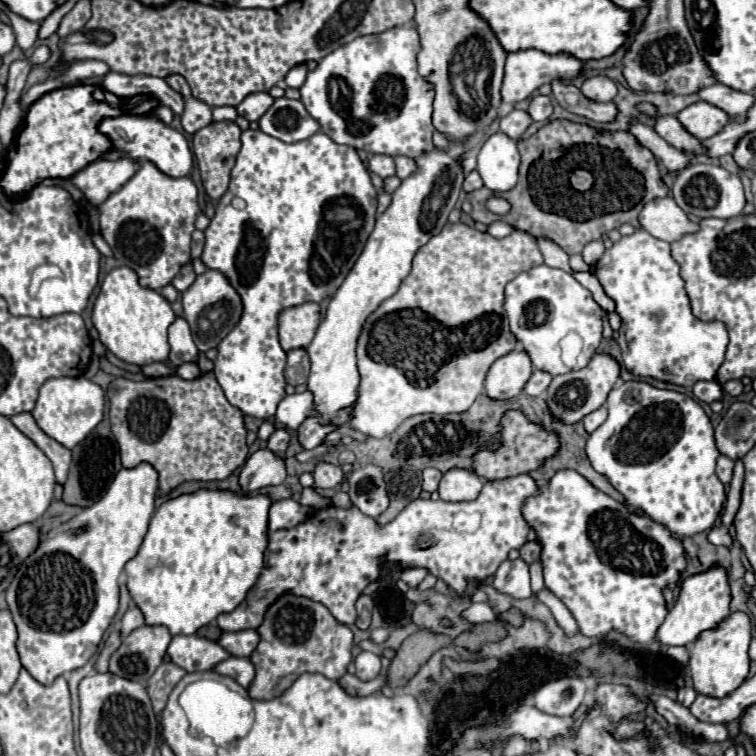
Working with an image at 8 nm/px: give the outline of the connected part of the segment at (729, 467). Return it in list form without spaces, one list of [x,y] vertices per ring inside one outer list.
[[[721,456],[717,460],[717,478],[723,484],[729,484],[731,482],[731,476],[733,476],[733,462],[727,456]]]

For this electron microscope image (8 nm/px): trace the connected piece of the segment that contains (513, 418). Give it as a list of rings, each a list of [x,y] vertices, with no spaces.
[[[509,410],[503,416],[503,446],[497,452],[481,450],[473,458],[473,472],[487,480],[503,480],[509,476],[525,474],[525,472],[539,468],[545,458],[549,458],[557,452],[557,448],[559,448],[559,442],[557,442],[555,434],[545,432],[543,426],[531,424],[527,420],[527,416],[521,414],[519,410]]]

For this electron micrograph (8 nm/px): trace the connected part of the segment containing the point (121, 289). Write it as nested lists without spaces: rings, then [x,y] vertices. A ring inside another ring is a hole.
[[[119,266],[105,276],[91,318],[93,326],[99,332],[101,344],[123,362],[147,366],[153,362],[167,360],[169,356],[167,330],[175,322],[175,312],[159,292],[141,288],[139,278],[131,268]]]

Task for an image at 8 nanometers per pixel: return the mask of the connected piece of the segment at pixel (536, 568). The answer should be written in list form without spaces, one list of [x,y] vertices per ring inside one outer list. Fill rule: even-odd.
[[[533,562],[531,564],[531,588],[533,588],[533,592],[537,594],[537,592],[541,592],[543,590],[543,574],[541,574],[541,564],[539,562]]]

